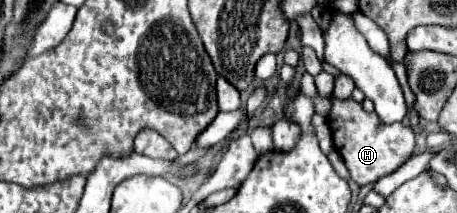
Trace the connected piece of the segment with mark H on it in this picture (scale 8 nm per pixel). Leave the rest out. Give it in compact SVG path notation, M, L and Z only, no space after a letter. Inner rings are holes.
M354 99L336 101L332 103L332 111L328 115L328 125L332 129L332 139L336 151L342 155L350 179L358 183L358 187L372 185L378 179L394 173L398 167L402 167L412 155L414 155L414 131L404 123L392 123L386 125L378 119L376 113L366 113L360 103Z

